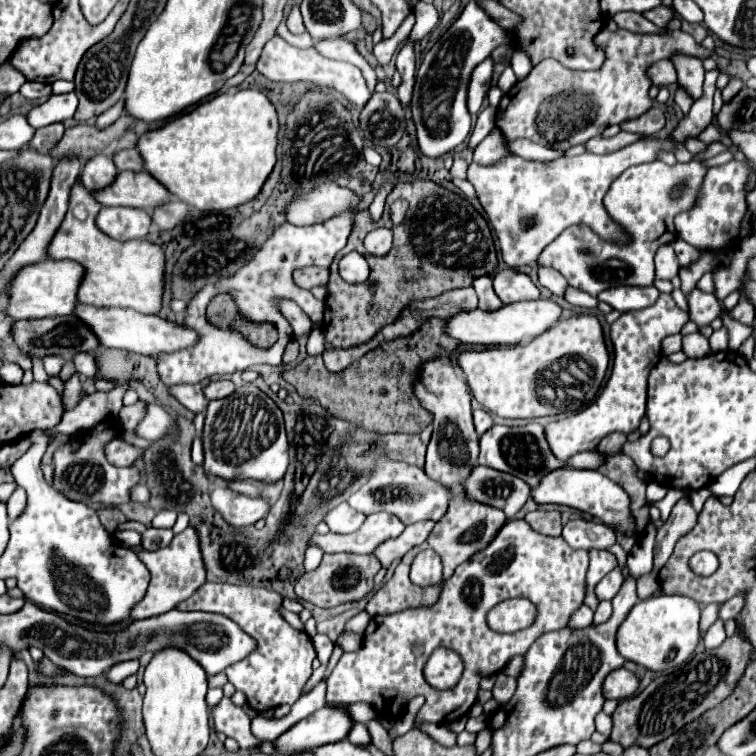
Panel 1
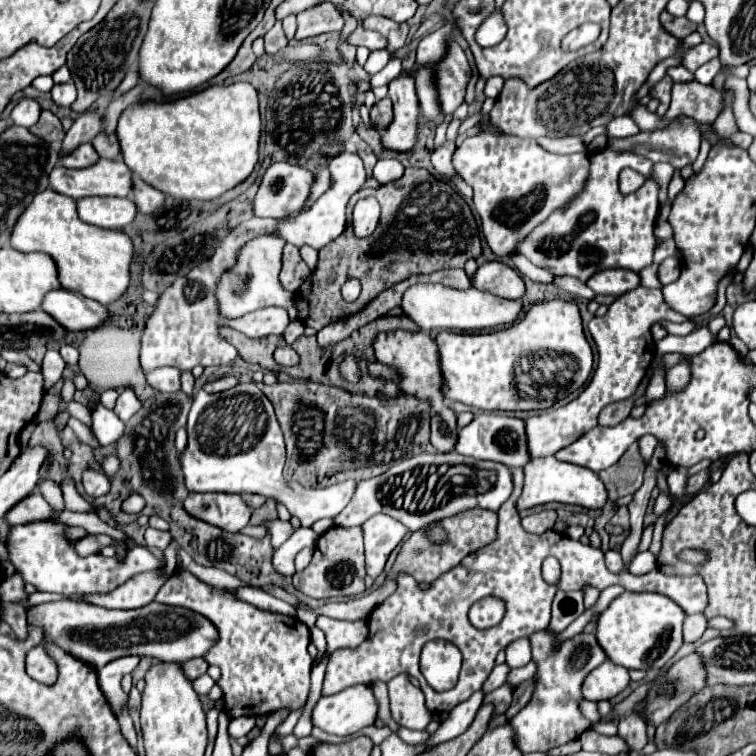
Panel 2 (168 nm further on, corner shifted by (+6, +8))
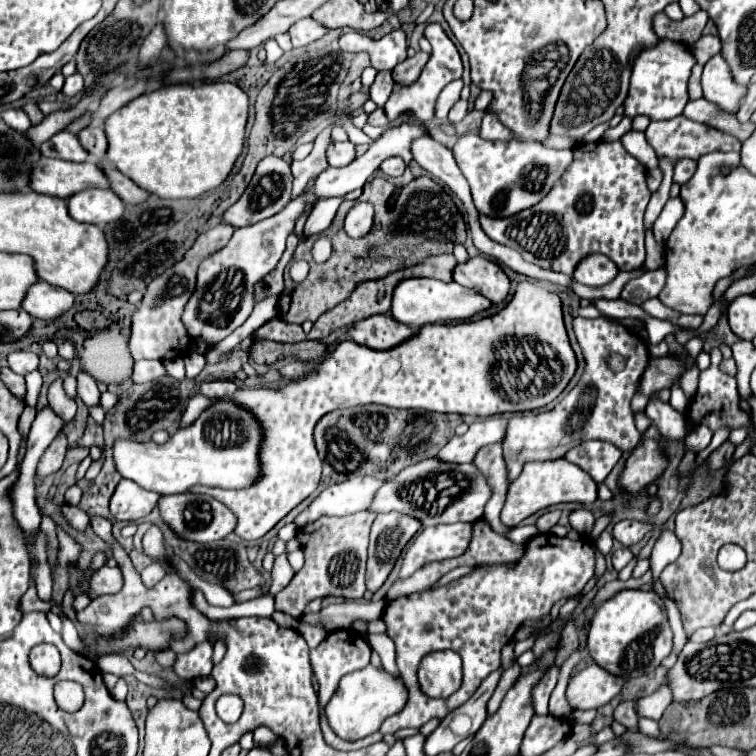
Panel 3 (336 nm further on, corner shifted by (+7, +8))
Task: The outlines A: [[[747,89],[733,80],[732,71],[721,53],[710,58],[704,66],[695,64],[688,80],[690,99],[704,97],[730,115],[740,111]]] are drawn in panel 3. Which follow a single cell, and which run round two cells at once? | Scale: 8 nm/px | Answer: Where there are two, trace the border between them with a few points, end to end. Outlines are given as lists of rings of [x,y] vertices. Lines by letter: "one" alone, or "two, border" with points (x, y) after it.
A: two, border (704, 66), (699, 81), (703, 96)

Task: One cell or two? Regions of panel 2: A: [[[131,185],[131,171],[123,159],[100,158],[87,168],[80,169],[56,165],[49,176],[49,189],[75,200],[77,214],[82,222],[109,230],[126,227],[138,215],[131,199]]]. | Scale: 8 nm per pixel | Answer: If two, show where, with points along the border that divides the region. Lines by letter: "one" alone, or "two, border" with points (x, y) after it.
A: two, border (130, 197), (92, 195), (82, 197), (76, 201)

